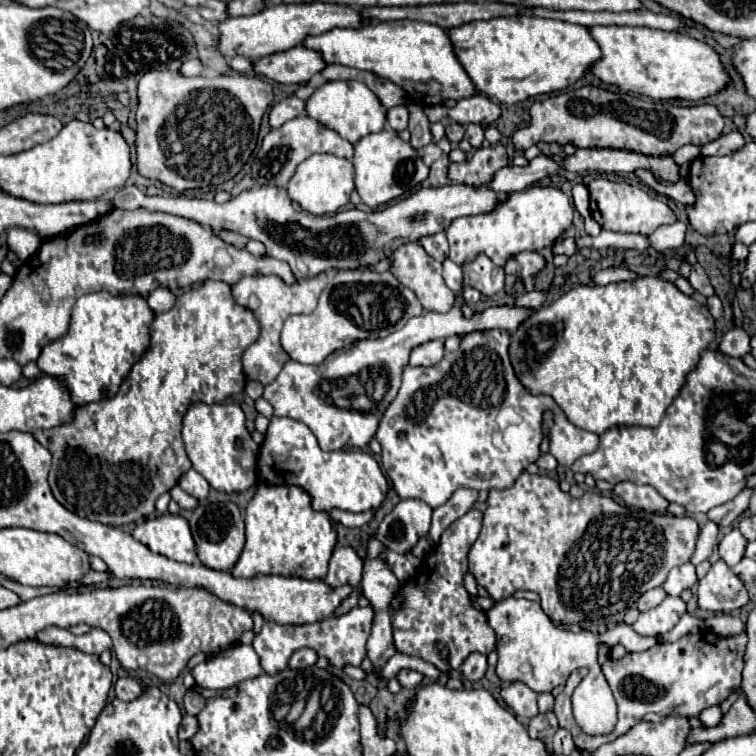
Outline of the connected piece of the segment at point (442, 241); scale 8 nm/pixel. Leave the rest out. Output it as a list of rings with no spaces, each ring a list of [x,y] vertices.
[[[441,231],[439,235],[427,235],[421,239],[423,249],[437,261],[445,261],[447,253],[449,253],[449,243],[447,243],[447,235]]]

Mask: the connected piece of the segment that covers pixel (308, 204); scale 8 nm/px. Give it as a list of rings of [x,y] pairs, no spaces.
[[[311,155],[307,157],[291,177],[287,191],[293,201],[301,205],[301,209],[313,213],[313,215],[327,215],[337,213],[341,207],[349,203],[349,195],[355,189],[355,167],[349,159],[341,159],[337,155]]]

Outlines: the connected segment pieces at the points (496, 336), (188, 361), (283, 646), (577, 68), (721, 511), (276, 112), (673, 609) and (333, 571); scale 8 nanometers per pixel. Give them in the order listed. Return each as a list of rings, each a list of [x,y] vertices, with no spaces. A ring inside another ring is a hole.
[[[505,329],[473,331],[463,335],[461,347],[445,357],[433,367],[411,367],[407,365],[401,375],[401,389],[395,401],[385,409],[375,439],[381,443],[381,465],[391,479],[393,489],[401,499],[423,499],[431,507],[443,505],[451,493],[459,487],[483,489],[507,489],[525,471],[527,465],[540,457],[540,444],[543,441],[543,413],[553,413],[553,425],[549,431],[551,455],[559,465],[571,467],[579,457],[591,453],[599,445],[595,433],[583,431],[561,415],[557,403],[547,395],[531,395],[519,379],[515,379],[509,361],[509,333]]]
[[[209,279],[177,297],[173,309],[155,315],[155,321],[151,323],[151,345],[131,367],[113,399],[77,407],[69,423],[33,433],[33,437],[53,455],[49,485],[55,499],[79,517],[115,527],[151,517],[159,495],[171,491],[181,475],[191,469],[191,461],[181,443],[181,419],[187,407],[197,401],[221,403],[233,393],[237,395],[243,391],[245,373],[241,355],[259,333],[261,327],[251,309],[239,305],[233,299],[231,285],[223,281]]]
[[[353,607],[349,613],[335,615],[331,619],[325,619],[323,623],[313,625],[281,625],[273,621],[265,621],[263,629],[255,635],[253,647],[261,657],[263,669],[269,675],[275,675],[283,671],[291,659],[291,655],[301,647],[311,647],[319,655],[327,657],[331,665],[345,667],[353,665],[359,667],[361,661],[367,657],[367,637],[371,633],[371,607]]]
[[[529,15],[499,17],[499,19],[475,21],[463,27],[455,27],[449,31],[449,35],[461,65],[465,67],[473,83],[479,87],[479,91],[497,97],[501,103],[521,103],[535,95],[563,91],[575,81],[579,81],[587,71],[591,71],[591,67],[601,59],[601,49],[587,27],[557,21],[557,19],[541,19]]]
[[[743,489],[735,499],[711,509],[707,513],[707,517],[719,526],[731,526],[735,519],[739,515],[743,515],[745,509],[749,507],[749,497],[751,497],[751,489]],[[719,515],[723,515],[723,517],[719,517]]]
[[[295,95],[285,97],[285,99],[281,99],[281,101],[271,109],[271,113],[269,113],[269,125],[271,125],[273,129],[277,129],[277,127],[281,127],[285,121],[295,119],[295,117],[299,117],[299,115],[303,115],[303,113],[305,113],[305,101],[301,101],[301,99],[295,97]]]
[[[667,597],[659,607],[641,613],[631,627],[635,633],[643,637],[659,637],[669,629],[673,629],[683,613],[685,603],[679,597]]]
[[[337,547],[333,551],[333,557],[329,559],[329,573],[325,575],[323,581],[331,587],[339,587],[345,583],[359,587],[361,573],[363,573],[363,559],[355,553],[355,549]]]

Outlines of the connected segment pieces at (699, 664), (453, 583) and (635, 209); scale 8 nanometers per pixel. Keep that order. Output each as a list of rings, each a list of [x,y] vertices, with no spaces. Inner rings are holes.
[[[703,631],[695,635],[693,633],[685,635],[675,643],[657,643],[655,647],[651,647],[651,651],[627,653],[619,661],[609,659],[601,669],[617,701],[619,721],[615,729],[607,735],[587,735],[577,727],[573,719],[571,695],[579,681],[579,671],[577,671],[567,681],[565,691],[559,693],[555,699],[555,715],[559,719],[559,727],[571,731],[573,741],[579,751],[593,753],[603,743],[615,741],[617,737],[627,733],[633,725],[637,725],[649,713],[667,717],[667,715],[677,713],[681,707],[681,717],[687,717],[687,719],[697,717],[703,709],[723,703],[735,687],[737,689],[741,687],[745,645],[747,645],[747,633],[739,633],[733,637],[721,637],[711,631]]]
[[[471,509],[457,519],[443,535],[431,555],[431,567],[425,579],[413,579],[401,585],[399,607],[393,613],[393,639],[399,653],[421,657],[441,671],[455,671],[473,651],[489,653],[495,649],[497,635],[487,623],[487,615],[469,599],[465,589],[467,557],[483,527],[483,513]]]
[[[595,179],[587,185],[587,189],[589,189],[589,197],[591,197],[591,215],[607,231],[651,235],[657,227],[677,221],[675,213],[669,209],[667,203],[653,199],[645,191],[641,191],[639,187],[633,187],[629,183],[613,183],[607,179]]]

